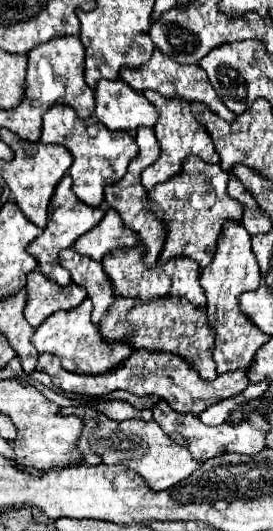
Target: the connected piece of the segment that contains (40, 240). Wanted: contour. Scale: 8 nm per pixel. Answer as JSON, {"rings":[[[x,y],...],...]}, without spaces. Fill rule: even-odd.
{"rings":[[[65,174],[65,176],[61,178],[61,182],[57,184],[55,194],[53,194],[53,198],[51,198],[51,202],[49,202],[49,208],[53,208],[51,214],[49,214],[49,222],[47,222],[45,230],[41,232],[41,236],[37,236],[37,238],[31,242],[31,246],[29,246],[29,254],[37,258],[39,270],[41,270],[49,280],[59,282],[61,286],[67,286],[67,284],[71,282],[71,276],[69,276],[69,272],[59,264],[57,254],[59,254],[63,248],[73,246],[73,242],[75,242],[79,236],[83,236],[89,228],[95,228],[95,226],[103,220],[103,216],[105,216],[105,208],[103,208],[103,206],[87,206],[85,202],[81,202],[81,200],[73,194],[71,186],[73,186],[73,180],[71,180],[69,174]]]}

